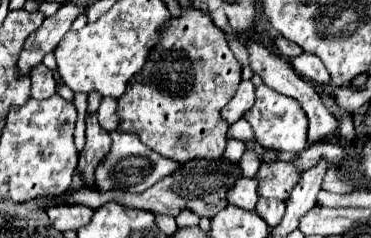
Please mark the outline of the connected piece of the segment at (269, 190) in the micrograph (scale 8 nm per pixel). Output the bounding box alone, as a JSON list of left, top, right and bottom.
[255,160,299,200]

